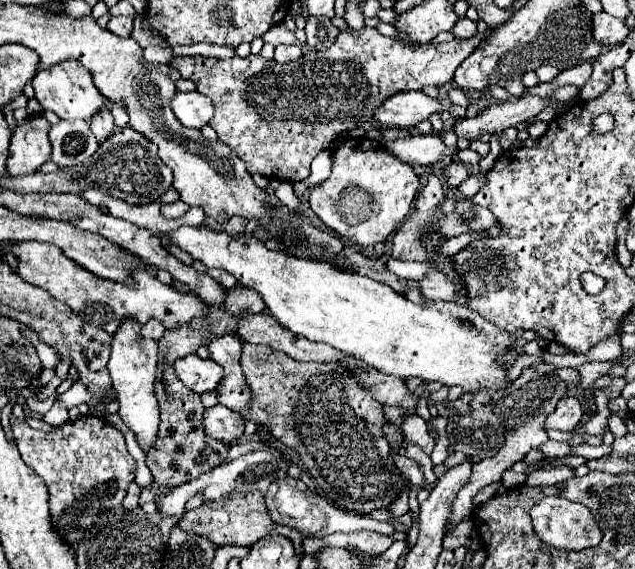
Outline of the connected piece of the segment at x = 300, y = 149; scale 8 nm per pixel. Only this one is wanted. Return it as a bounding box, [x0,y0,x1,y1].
[171,28,485,182]

